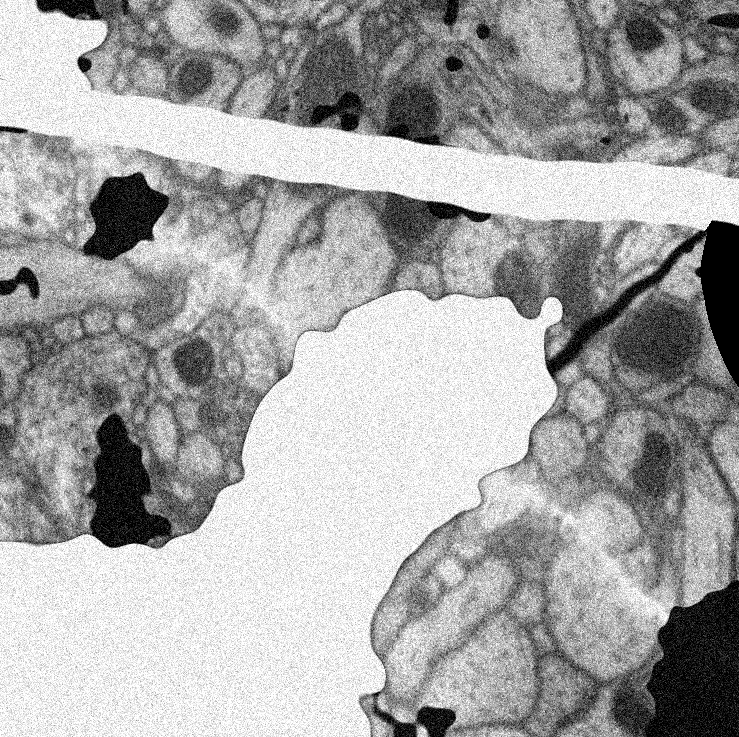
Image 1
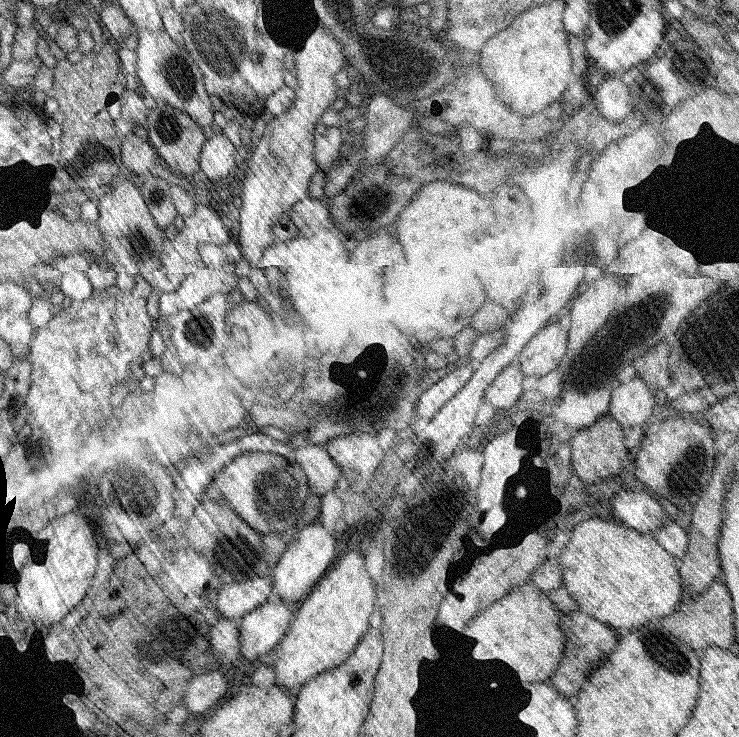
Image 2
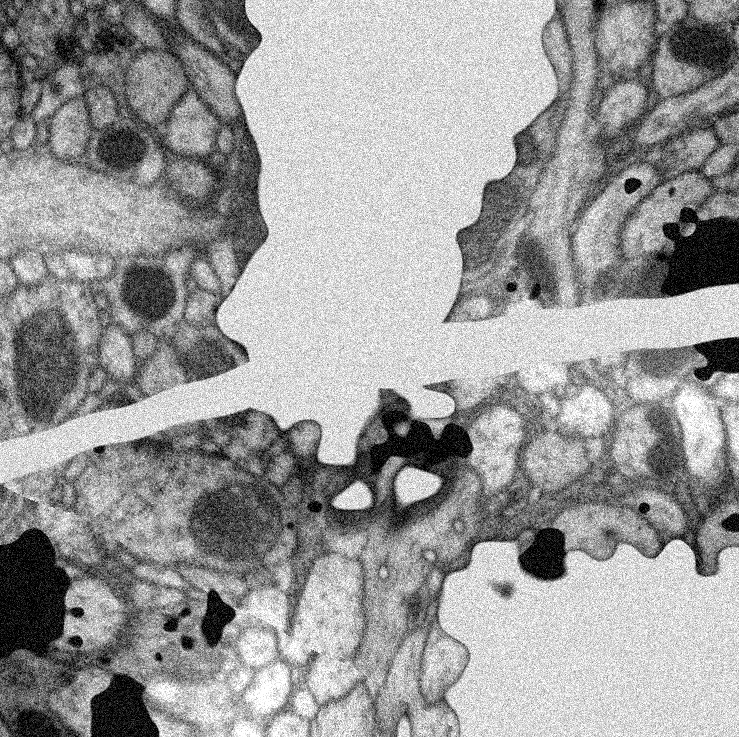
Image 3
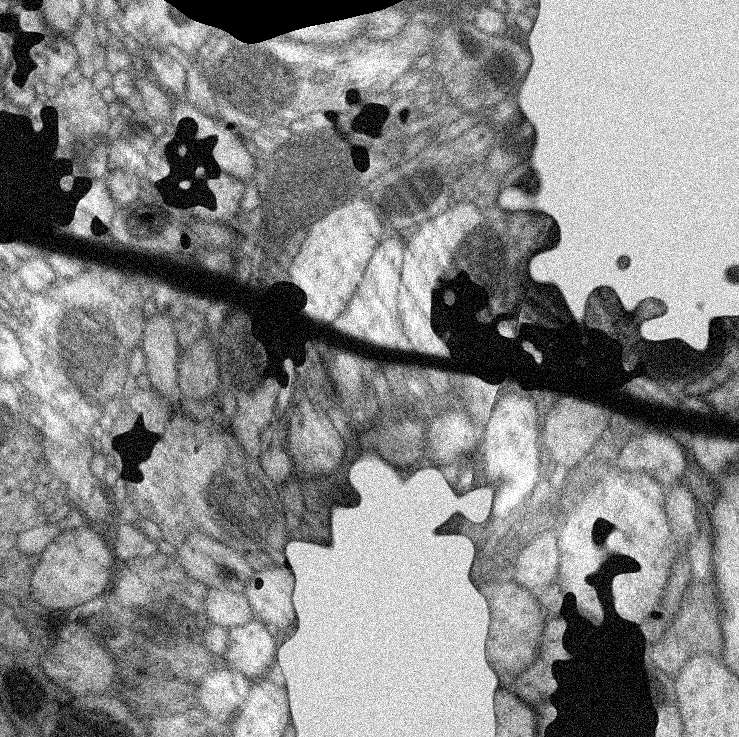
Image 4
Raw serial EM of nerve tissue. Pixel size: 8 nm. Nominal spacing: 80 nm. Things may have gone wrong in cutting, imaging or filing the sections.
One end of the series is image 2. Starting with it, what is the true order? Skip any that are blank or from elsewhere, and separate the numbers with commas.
2, 1, 4, 3

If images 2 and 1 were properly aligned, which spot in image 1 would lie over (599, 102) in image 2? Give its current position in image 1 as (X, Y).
(622, 108)

